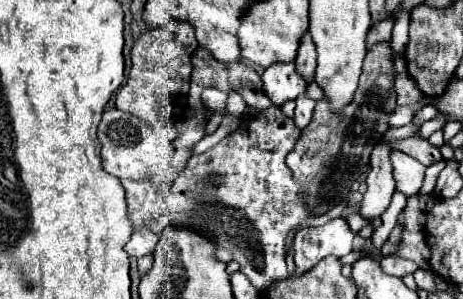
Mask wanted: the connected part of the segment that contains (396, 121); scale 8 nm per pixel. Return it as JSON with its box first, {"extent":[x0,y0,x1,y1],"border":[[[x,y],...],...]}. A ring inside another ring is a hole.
{"extent":[389,106,417,126],"border":[[[397,106],[389,120],[389,126],[405,126],[415,118],[415,114],[417,114],[417,110],[413,110],[409,106]]]}

